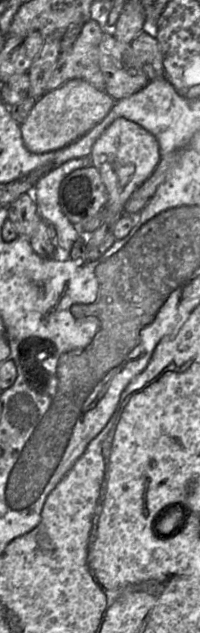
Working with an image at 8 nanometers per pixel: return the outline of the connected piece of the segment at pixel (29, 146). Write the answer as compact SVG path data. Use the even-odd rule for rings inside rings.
M72 79L47 91L39 98L25 121L21 135L25 148L34 154L45 154L65 148L99 124L109 113L115 100L82 79Z

